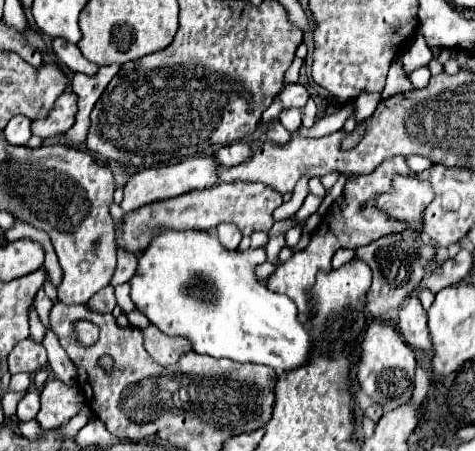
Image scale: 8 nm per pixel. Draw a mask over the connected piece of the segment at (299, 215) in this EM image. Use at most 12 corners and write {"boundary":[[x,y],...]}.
{"boundary":[[309,193],[295,214],[297,221],[318,210],[323,198]]}

